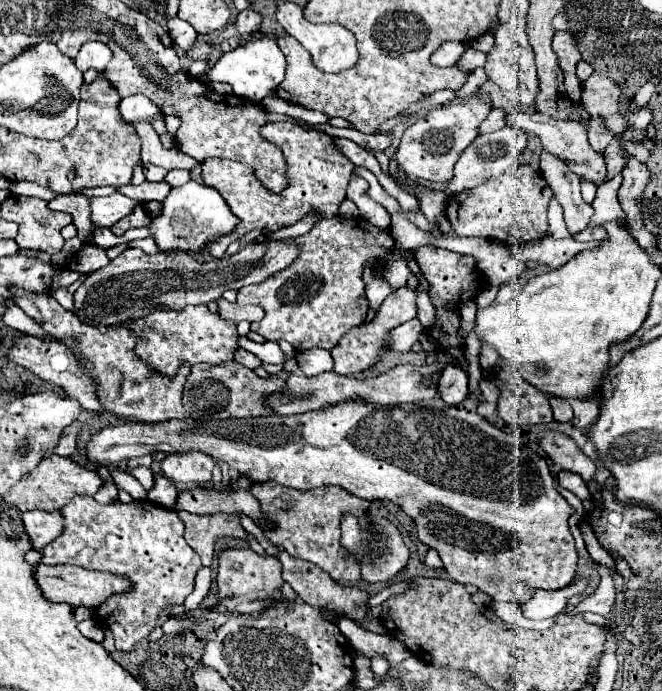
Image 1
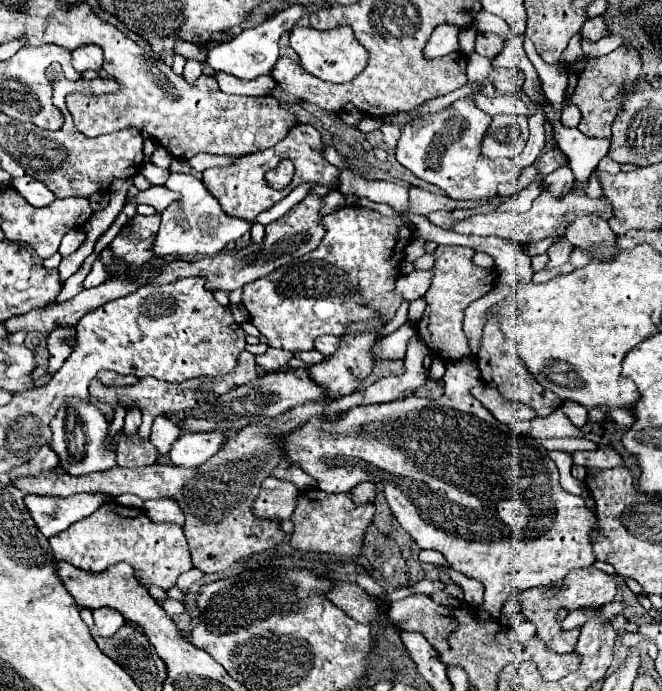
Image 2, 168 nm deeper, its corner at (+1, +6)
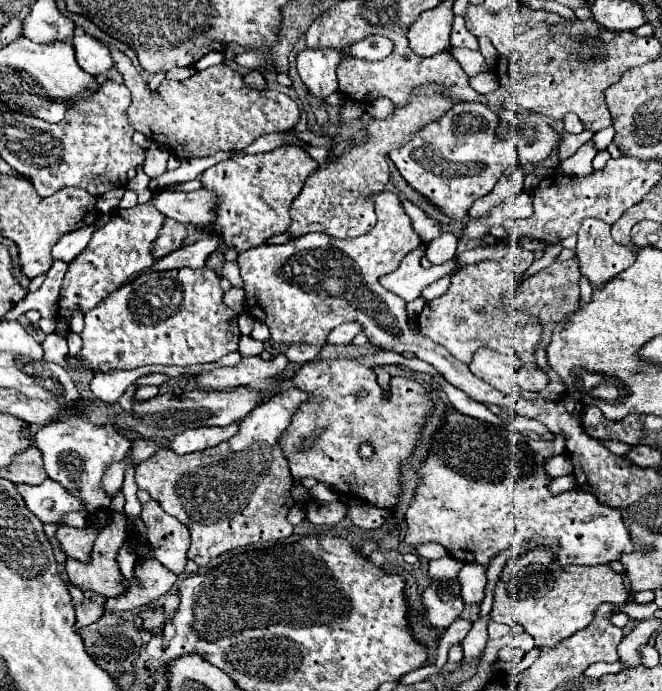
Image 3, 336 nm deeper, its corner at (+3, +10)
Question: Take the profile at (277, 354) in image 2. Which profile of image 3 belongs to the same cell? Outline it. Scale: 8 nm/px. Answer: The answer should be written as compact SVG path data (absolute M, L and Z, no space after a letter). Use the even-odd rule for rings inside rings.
M290 345L284 351L284 355L288 357L288 361L300 363L300 365L308 363L308 361L314 361L318 353L320 353L320 349L312 349L312 345Z

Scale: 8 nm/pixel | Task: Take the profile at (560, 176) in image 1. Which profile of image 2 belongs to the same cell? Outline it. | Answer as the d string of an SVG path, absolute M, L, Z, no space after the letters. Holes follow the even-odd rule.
M586 215L586 217L576 219L568 227L566 239L574 247L580 247L580 249L592 253L594 261L612 261L618 253L616 235L608 227L608 223L598 219L596 215Z

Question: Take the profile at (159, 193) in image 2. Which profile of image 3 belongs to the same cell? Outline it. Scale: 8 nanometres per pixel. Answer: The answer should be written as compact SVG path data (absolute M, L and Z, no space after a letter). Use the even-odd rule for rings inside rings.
M162 189L152 197L154 207L164 215L184 225L214 225L216 219L216 195L206 189L192 193Z

